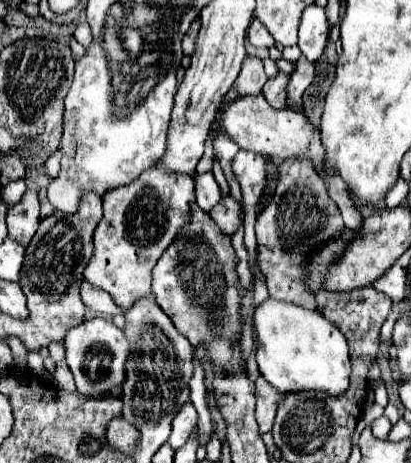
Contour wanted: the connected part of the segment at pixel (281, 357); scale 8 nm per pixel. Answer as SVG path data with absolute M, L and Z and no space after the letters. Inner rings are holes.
M269 297L255 307L253 323L257 333L255 357L259 371L279 393L325 391L337 395L349 387L351 365L347 341L321 313Z

